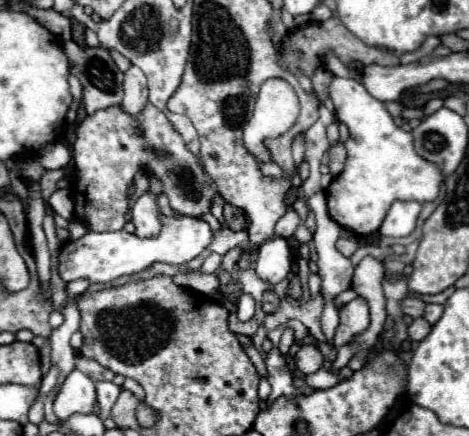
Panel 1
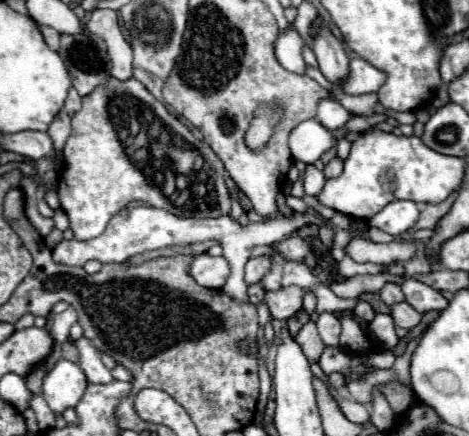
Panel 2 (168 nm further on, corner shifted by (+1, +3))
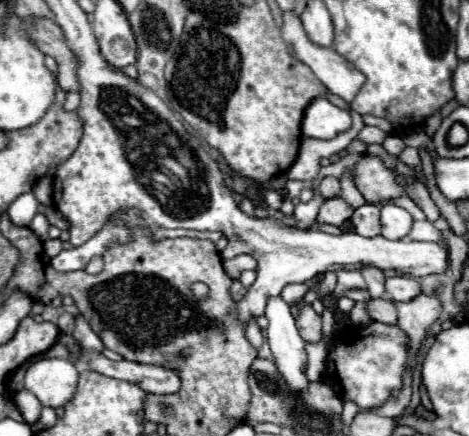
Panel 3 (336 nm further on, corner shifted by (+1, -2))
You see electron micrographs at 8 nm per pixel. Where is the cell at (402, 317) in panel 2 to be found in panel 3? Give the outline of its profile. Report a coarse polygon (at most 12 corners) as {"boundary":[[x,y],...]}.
{"boundary":[[372,298],[366,312],[372,320],[396,324],[396,308],[390,300]]}

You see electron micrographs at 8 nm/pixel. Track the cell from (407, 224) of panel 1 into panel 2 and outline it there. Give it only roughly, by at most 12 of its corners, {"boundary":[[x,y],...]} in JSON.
{"boundary":[[392,201],[368,223],[394,237],[420,217],[414,201]]}

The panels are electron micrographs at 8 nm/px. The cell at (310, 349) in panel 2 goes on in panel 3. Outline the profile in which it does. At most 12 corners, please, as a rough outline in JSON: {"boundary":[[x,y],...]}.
{"boundary":[[312,304],[300,308],[296,324],[306,342],[318,342],[320,314]]}

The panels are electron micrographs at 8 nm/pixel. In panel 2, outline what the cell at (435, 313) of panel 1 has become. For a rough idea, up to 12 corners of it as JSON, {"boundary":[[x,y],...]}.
{"boundary":[[406,277],[400,285],[418,311],[442,311],[448,301],[440,291]]}

